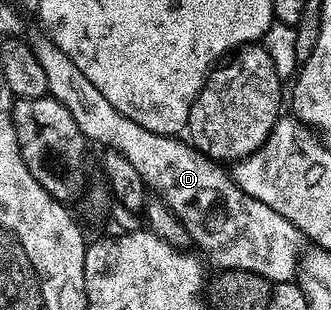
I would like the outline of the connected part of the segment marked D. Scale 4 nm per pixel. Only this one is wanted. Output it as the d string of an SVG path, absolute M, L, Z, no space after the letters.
M32 39L29 45L33 54L37 54L37 62L41 62L41 70L45 70L49 95L73 114L73 122L77 122L81 134L88 141L95 143L96 140L104 149L112 148L129 158L146 187L181 218L185 230L189 230L192 245L196 249L204 248L206 259L211 259L216 269L252 271L273 285L296 279L299 258L305 251L305 237L289 218L281 218L281 214L269 210L265 202L243 195L230 175L219 169L222 167L195 151L186 139L153 134L153 130L145 130L145 126L137 126L137 122L125 118L125 114L110 104L105 94L73 66L73 58L53 41Z

